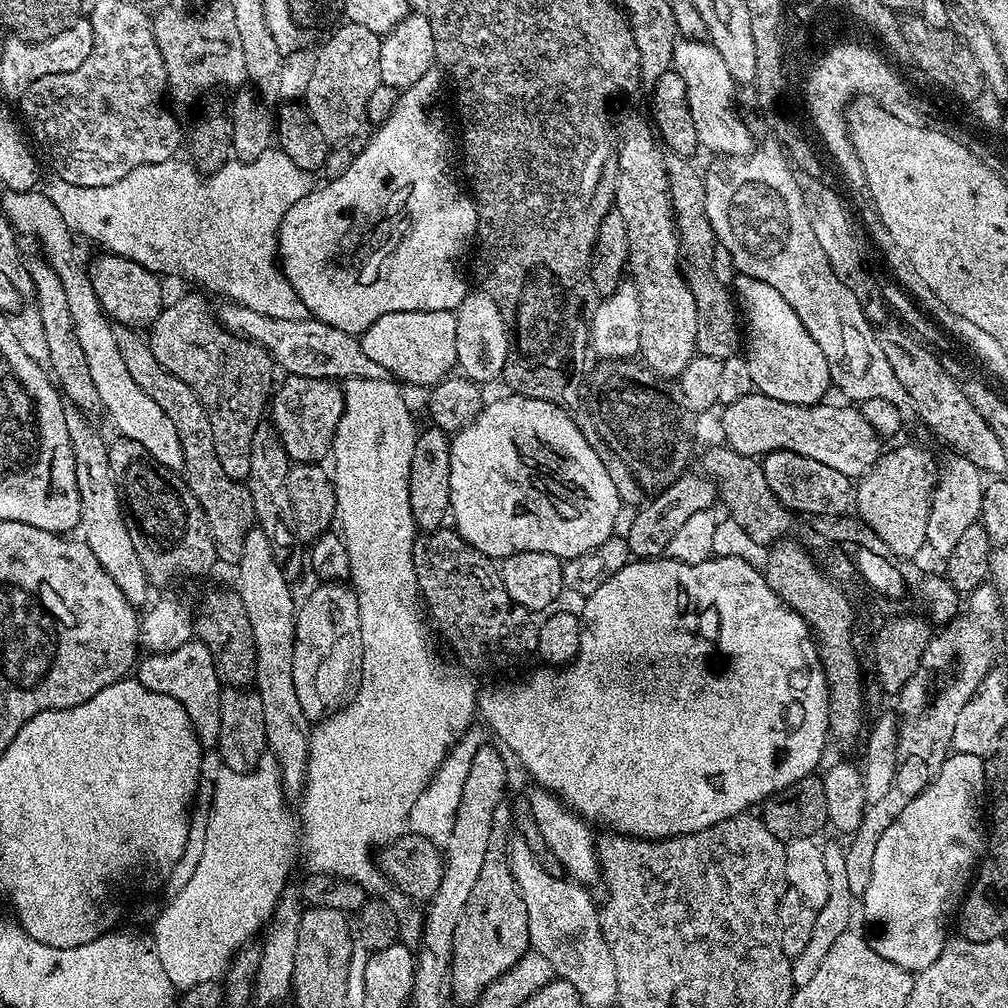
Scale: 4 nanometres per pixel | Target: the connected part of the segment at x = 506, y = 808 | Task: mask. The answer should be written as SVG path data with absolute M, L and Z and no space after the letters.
M501 802L494 810L490 846L486 846L482 870L474 881L474 890L470 890L470 898L466 898L462 918L458 918L458 926L454 926L451 999L455 1003L457 1000L460 1004L475 1005L486 986L506 974L506 970L530 950L526 902L522 902L508 861L508 837L513 828L512 805Z

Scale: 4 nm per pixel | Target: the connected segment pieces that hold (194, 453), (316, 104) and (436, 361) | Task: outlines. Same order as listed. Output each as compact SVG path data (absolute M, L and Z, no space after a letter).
M113 323L114 342L118 342L118 351L122 353L122 362L126 362L126 370L138 382L158 406L162 406L162 414L174 422L174 430L178 430L178 442L182 446L184 466L182 475L188 481L194 498L204 511L204 517L210 530L210 538L214 542L217 561L221 565L239 565L242 558L242 542L246 542L246 534L256 524L254 502L248 493L247 483L232 480L222 470L222 462L218 462L214 451L214 434L210 430L210 418L202 406L200 399L182 382L182 378L174 378L160 363L150 350L147 339L137 329L127 328L125 324Z
M349 22L342 23L340 29L325 42L308 72L308 85L302 88L302 100L306 111L312 120L322 130L322 138L326 138L329 145L344 144L351 136L360 132L360 127L365 127L368 115L370 94L382 83L380 78L380 41L382 36L371 32L365 26Z
M426 310L382 314L378 322L363 332L359 341L362 350L366 350L366 358L374 358L374 362L397 381L435 386L452 372L450 370L456 364L456 313Z

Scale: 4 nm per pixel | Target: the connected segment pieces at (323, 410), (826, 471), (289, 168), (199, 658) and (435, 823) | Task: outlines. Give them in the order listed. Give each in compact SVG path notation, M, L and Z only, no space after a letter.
M285 375L270 400L270 424L280 434L289 461L314 464L331 453L332 439L343 417L344 389L337 381Z
M769 452L763 457L764 473L774 498L789 510L806 516L839 517L850 508L850 497L854 492L853 481L846 474L838 474L831 466L822 466L814 458L806 458L793 452Z
M276 146L248 163L232 158L212 175L203 175L194 163L180 159L138 166L126 178L110 182L110 186L83 188L57 179L56 184L46 188L46 193L54 206L58 206L58 214L62 214L68 229L77 237L85 236L101 244L105 253L130 258L130 262L138 262L138 266L146 266L146 270L164 278L192 276L194 283L224 296L220 298L246 306L266 318L282 318L286 322L309 319L306 302L298 298L294 286L284 277L278 263L278 249L282 218L286 218L286 210L294 202L313 191L313 177L294 166Z
M191 638L177 649L169 652L153 652L146 656L145 660L143 657L135 665L135 679L140 680L142 686L158 694L170 694L170 698L182 702L201 745L205 749L215 749L220 743L220 731L222 730L222 718L220 717L222 685L214 670L211 650L201 640Z
M479 727L468 728L456 739L452 749L440 763L440 769L432 776L432 781L424 787L422 794L418 794L418 802L414 802L408 815L408 828L422 838L430 838L430 842L438 846L448 843L450 830L454 830L454 814L458 814L458 802L462 802L462 786L466 786L470 762L474 762L474 754L478 754L478 750L486 742L485 729Z

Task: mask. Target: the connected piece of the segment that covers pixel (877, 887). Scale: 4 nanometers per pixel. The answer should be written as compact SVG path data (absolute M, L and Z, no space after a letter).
M952 752L916 797L896 816L896 821L876 836L870 886L862 903L864 916L872 923L870 943L882 958L919 974L942 954L949 939L948 919L959 909L986 852L986 760L978 754Z

